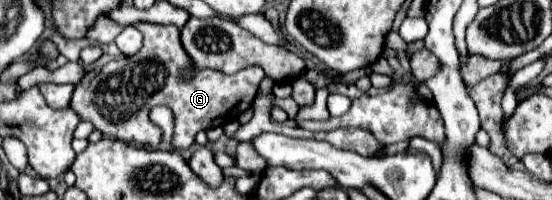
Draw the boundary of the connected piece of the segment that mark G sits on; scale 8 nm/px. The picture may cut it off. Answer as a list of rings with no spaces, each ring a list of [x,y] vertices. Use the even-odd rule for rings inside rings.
[[[137,24],[143,30],[143,48],[133,56],[133,76],[131,66],[111,66],[107,64],[101,72],[87,72],[85,78],[75,86],[71,108],[79,112],[81,120],[93,124],[103,136],[109,138],[129,138],[137,144],[151,144],[153,148],[161,142],[161,128],[149,120],[149,110],[157,104],[165,104],[175,114],[175,148],[189,148],[195,142],[199,130],[227,124],[227,120],[237,120],[255,100],[259,82],[263,80],[263,70],[259,66],[243,68],[237,74],[223,74],[217,70],[195,70],[193,78],[183,78],[181,72],[191,64],[185,48],[179,40],[179,28],[157,26],[157,24]],[[103,104],[103,106],[97,106]]]

